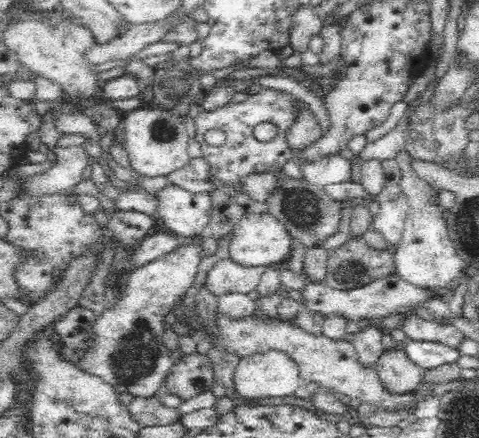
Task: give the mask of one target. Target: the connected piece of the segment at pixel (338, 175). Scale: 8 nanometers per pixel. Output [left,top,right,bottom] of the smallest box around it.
[301,152,352,186]

